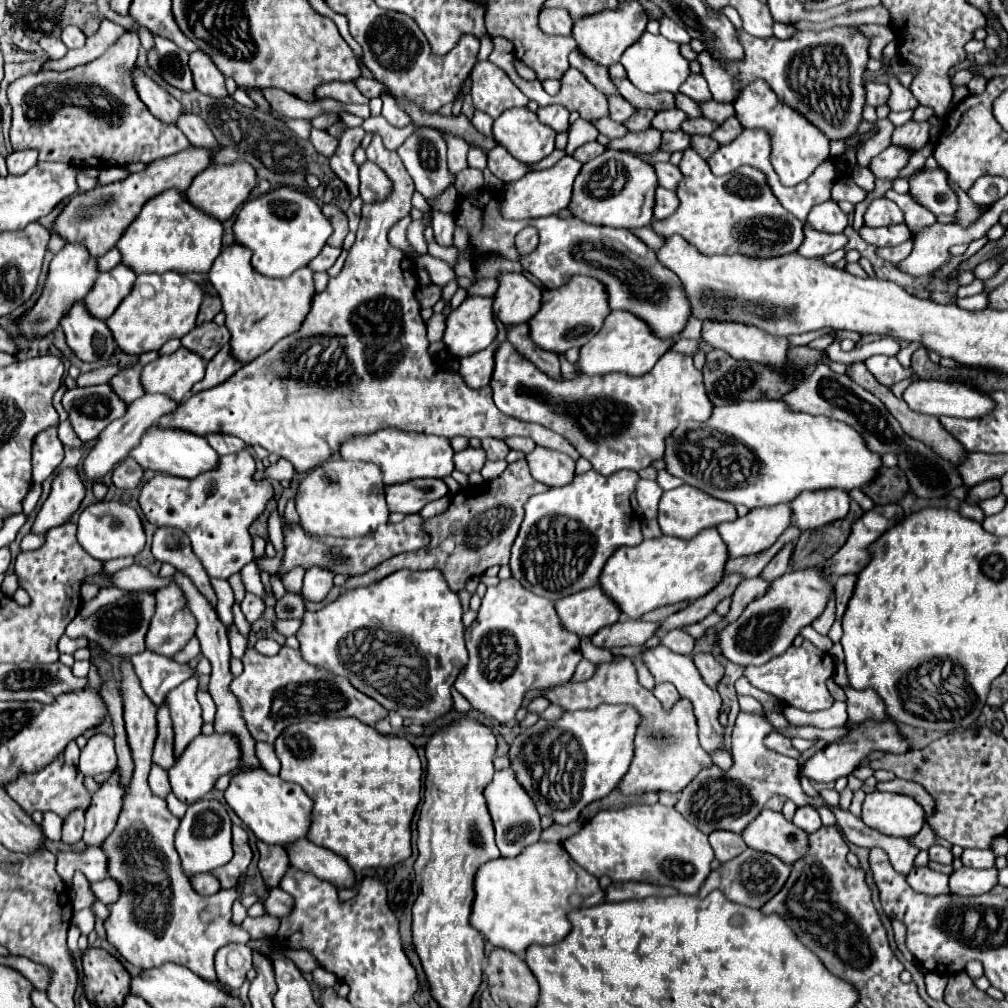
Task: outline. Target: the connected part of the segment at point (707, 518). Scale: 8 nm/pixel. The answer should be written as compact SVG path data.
M689 484L663 492L661 502L659 502L657 522L661 526L661 532L667 536L673 536L673 538L681 538L681 540L691 540L705 528L713 528L713 526L719 526L721 522L733 522L733 520L737 520L737 510L733 504L721 502Z

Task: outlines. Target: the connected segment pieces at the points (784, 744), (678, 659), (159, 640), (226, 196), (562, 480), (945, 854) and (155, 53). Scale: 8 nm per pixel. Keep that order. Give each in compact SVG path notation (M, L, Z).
M771 732L769 736L765 736L765 746L771 748L771 750L775 750L775 752L787 754L787 756L791 756L791 758L799 758L799 756L801 756L801 754L791 746L791 740L785 738L785 736L781 736L779 732Z
M657 646L657 648L649 648L647 652L641 654L641 658L645 660L645 664L649 666L651 674L655 676L655 682L671 682L675 684L675 688L679 690L679 694L687 700L691 700L695 716L697 716L697 726L699 726L699 740L701 746L711 752L715 748L721 746L723 742L723 726L719 724L717 716L719 716L719 708L721 708L721 696L715 688L709 688L703 682L703 676L699 674L697 666L693 664L691 656L683 656L683 654L675 654L673 650L669 650L667 646Z
M175 582L159 588L155 596L157 610L147 632L147 648L163 656L173 656L195 636L197 618L187 608L187 598Z
M235 162L235 164L227 164L227 166L213 166L213 168L207 168L205 172L197 174L193 178L191 186L183 194L195 208L199 208L205 214L223 222L223 220L231 218L233 212L247 200L247 196L255 184L257 184L257 180L255 180L253 168L249 168L249 164L245 164L245 162Z
M537 446L527 454L527 462L535 480L545 486L567 486L575 476L575 462L563 452Z
M931 846L929 848L929 858L935 860L935 862L941 862L941 864L951 864L953 862L953 854L949 848L943 848L943 846Z
M153 34L153 48L147 50L147 62L149 66L171 86L181 88L185 92L193 90L193 74L189 68L189 54L179 48L175 42Z

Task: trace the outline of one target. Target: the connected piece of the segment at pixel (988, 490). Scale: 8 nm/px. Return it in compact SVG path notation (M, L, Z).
M997 478L985 480L985 482L981 482L981 484L977 484L969 490L967 502L975 504L979 500L985 500L985 498L991 498L991 496L997 496L997 494L1001 494L1001 480L997 480Z

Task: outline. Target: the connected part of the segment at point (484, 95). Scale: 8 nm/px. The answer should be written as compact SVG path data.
M477 62L471 78L473 86L469 94L475 108L493 118L497 118L503 110L529 104L529 98L509 80L505 70L491 62Z

